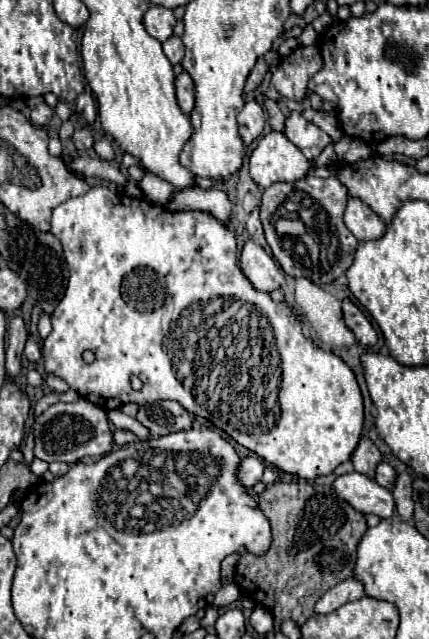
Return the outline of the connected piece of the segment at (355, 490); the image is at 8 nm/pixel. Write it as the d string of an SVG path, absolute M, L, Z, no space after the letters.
M350 472L334 480L334 490L340 498L350 502L358 512L376 514L380 518L390 518L394 514L394 500L390 490L376 484L372 478Z

